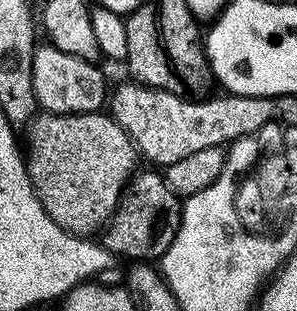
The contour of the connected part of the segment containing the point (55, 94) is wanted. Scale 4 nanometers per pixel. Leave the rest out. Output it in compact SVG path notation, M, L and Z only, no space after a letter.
M49 43L39 44L32 52L31 80L34 81L34 93L37 106L43 111L59 115L84 114L100 111L108 97L101 71L91 60L71 57L62 53Z

